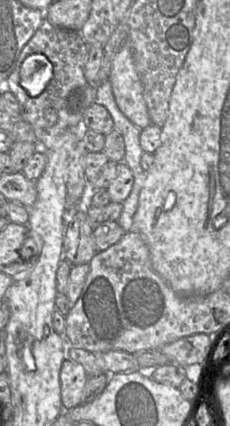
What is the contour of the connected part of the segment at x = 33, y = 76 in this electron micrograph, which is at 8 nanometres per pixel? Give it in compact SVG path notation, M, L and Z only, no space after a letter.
M40 53L28 56L19 71L21 86L33 97L42 93L53 75L51 62Z

